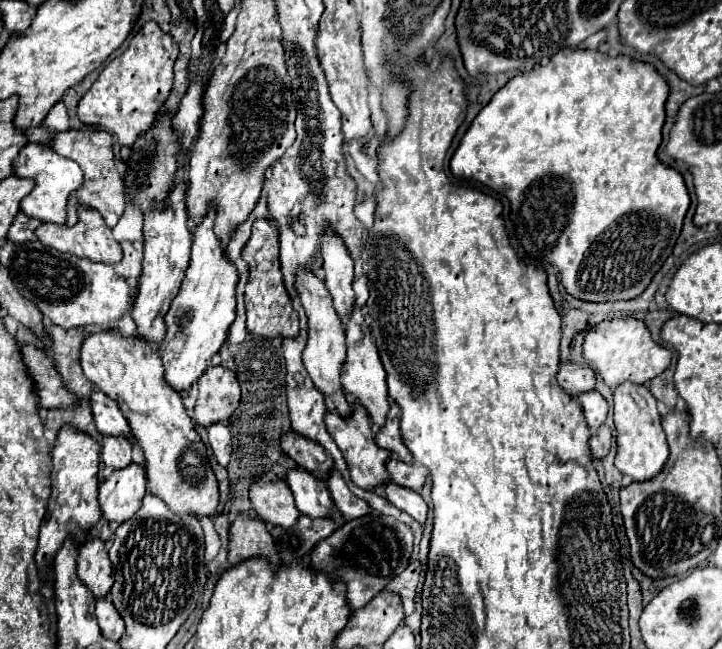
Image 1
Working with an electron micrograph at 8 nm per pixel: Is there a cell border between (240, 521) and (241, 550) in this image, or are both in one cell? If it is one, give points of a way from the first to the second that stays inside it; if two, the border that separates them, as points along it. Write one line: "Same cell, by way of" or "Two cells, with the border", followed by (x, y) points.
Same cell, by way of (238, 536)

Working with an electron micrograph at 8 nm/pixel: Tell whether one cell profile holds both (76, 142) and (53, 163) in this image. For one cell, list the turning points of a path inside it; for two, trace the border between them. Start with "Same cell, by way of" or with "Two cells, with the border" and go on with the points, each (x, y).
Two cells, with the border (50, 144), (51, 148), (57, 151), (57, 154), (77, 162), (84, 172), (83, 185), (70, 195), (66, 224)

